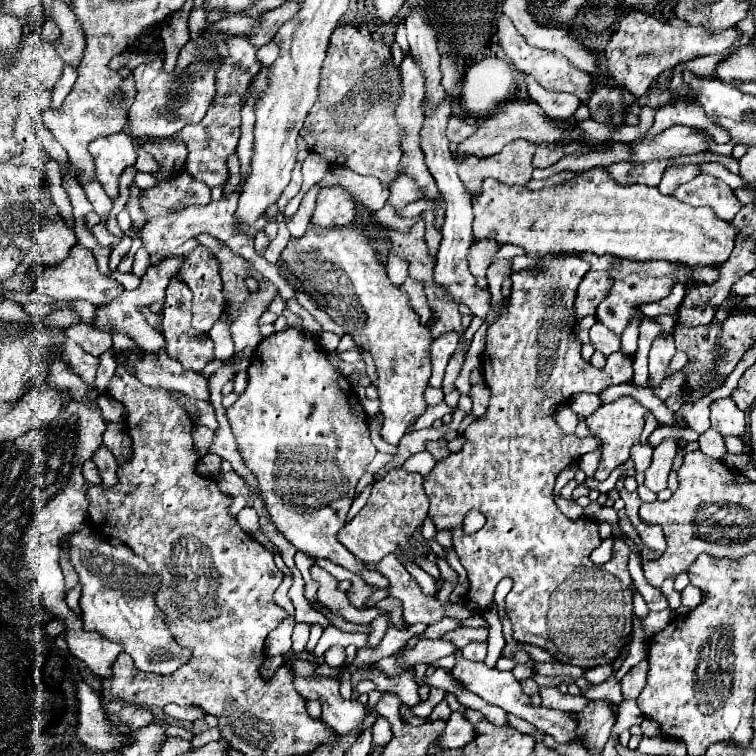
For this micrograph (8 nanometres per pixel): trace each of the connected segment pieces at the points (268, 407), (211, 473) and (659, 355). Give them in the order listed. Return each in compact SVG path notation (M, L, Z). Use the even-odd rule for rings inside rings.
M288 328L262 338L250 358L248 386L226 410L226 414L244 464L258 478L268 512L286 540L300 552L328 558L334 564L356 572L374 588L386 588L388 582L378 572L366 570L364 562L356 560L354 554L350 554L336 538L336 530L340 530L340 526L346 522L346 512L356 496L356 484L366 472L368 464L374 460L376 448L370 440L368 416L354 392L354 386L330 364L318 342L318 336Z
M206 454L200 458L198 462L198 474L208 476L208 478L216 478L216 474L220 474L220 462L222 458L218 454Z
M656 316L656 318L662 324L662 332L652 342L652 350L648 356L652 390L658 390L662 386L662 382L670 376L668 370L670 370L670 360L674 356L674 338L670 334L670 330L674 326L674 316Z

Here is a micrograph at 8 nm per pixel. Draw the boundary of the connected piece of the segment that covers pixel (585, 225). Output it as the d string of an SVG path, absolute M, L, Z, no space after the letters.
M592 168L578 172L572 180L556 186L546 186L542 190L528 190L524 186L508 186L496 178L486 178L482 182L482 192L472 196L474 208L474 222L472 232L474 240L488 238L490 234L496 236L498 244L516 244L524 248L524 252L540 260L546 254L574 254L574 252L596 252L596 254L610 254L618 258L628 258L634 262L648 262L648 260L668 260L668 262L682 262L684 266L716 266L724 262L732 248L736 230L716 218L708 206L688 206L674 196L664 196L658 192L656 186L646 184L632 184L632 186L618 186L606 172L606 168Z

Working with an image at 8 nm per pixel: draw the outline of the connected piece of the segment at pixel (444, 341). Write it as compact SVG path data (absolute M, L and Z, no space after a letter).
M450 330L450 332L444 332L442 336L438 336L432 344L432 376L428 380L430 386L434 388L440 388L442 386L442 378L444 378L444 370L446 370L446 364L450 360L450 356L454 354L456 350L456 344L458 344L458 332L456 330Z

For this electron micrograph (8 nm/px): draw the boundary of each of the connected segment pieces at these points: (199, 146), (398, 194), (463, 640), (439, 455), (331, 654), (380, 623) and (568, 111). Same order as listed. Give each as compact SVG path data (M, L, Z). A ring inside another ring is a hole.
M230 36L226 40L226 46L228 46L228 56L220 58L220 62L218 62L216 96L212 98L212 102L206 110L206 116L198 124L186 124L178 134L172 136L172 140L180 140L188 148L188 156L186 156L182 172L204 182L208 188L222 186L228 178L226 160L230 154L236 152L236 144L238 144L241 134L242 98L244 98L244 92L246 92L252 76L258 74L262 68L260 60L256 56L258 48L250 42L248 36Z
M400 172L396 176L396 180L388 186L390 190L390 196L386 200L386 204L394 206L394 210L402 210L404 206L408 206L410 202L416 202L416 200L422 200L424 198L424 190L416 184L414 178L410 178L408 174Z
M464 628L464 630L450 630L442 636L444 642L452 642L456 648L464 648L472 640L486 640L488 630L486 628Z
M444 439L438 441L428 441L426 443L426 450L433 455L436 461L447 457L450 453L447 447L447 441Z
M333 646L324 653L325 662L331 667L341 667L346 659L345 648Z
M380 612L380 614L372 620L370 626L372 626L372 632L370 632L370 636L368 636L368 646L374 648L374 646L378 646L380 638L384 636L384 632L386 632L386 628L388 628L388 614Z
M530 74L526 76L526 90L528 96L552 118L570 118L576 108L580 106L578 96L568 94L568 92L552 92L552 90L544 90Z

